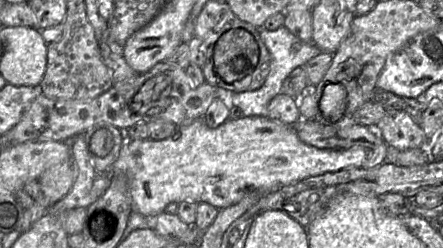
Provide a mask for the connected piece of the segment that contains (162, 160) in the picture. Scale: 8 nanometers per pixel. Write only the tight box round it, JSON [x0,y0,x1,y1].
[108,116,367,216]

